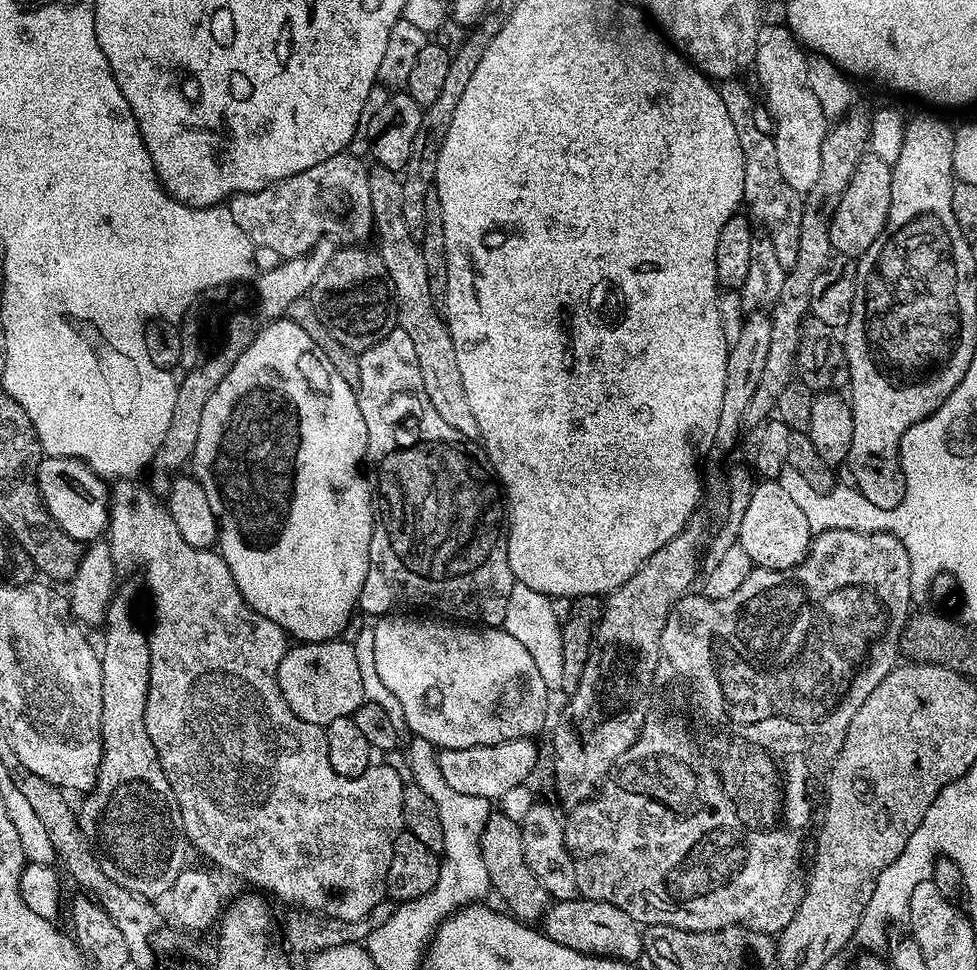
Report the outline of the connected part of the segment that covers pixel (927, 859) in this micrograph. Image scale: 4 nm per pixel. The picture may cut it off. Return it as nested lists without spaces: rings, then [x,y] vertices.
[[[920,824],[914,828],[913,834],[907,839],[906,846],[898,858],[886,866],[885,870],[879,874],[875,882],[874,892],[870,902],[867,903],[866,910],[860,916],[859,924],[856,927],[855,939],[857,945],[860,944],[868,952],[883,951],[888,944],[888,926],[891,921],[903,923],[907,921],[909,912],[910,894],[913,893],[914,886],[931,879],[933,866],[938,862],[937,854],[934,852],[924,852],[924,844],[912,844],[920,836]]]

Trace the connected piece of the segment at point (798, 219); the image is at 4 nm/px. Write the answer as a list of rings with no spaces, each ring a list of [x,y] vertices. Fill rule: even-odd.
[[[740,78],[723,81],[719,89],[720,98],[722,102],[726,102],[726,111],[730,113],[730,122],[734,122],[734,136],[742,145],[746,170],[743,207],[746,210],[748,208],[747,215],[753,221],[764,220],[764,228],[768,231],[765,233],[767,239],[772,241],[774,254],[778,254],[778,262],[784,269],[791,270],[798,258],[798,234],[802,230],[804,200],[801,193],[786,186],[786,178],[782,178],[782,170],[778,170],[778,150],[773,133],[763,132],[756,125],[756,100],[742,81]]]

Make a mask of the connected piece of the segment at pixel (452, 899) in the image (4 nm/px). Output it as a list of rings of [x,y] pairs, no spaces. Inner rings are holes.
[[[412,736],[409,741],[408,768],[412,771],[411,779],[438,806],[438,819],[442,822],[442,836],[444,838],[444,850],[440,856],[440,873],[438,874],[438,882],[434,882],[434,890],[430,890],[425,896],[418,897],[417,900],[403,901],[404,905],[408,907],[410,922],[416,924],[416,946],[421,950],[432,943],[432,937],[436,935],[440,923],[447,920],[453,912],[473,902],[483,901],[485,899],[483,896],[489,895],[492,883],[490,882],[490,874],[486,874],[486,862],[482,862],[480,835],[494,808],[486,798],[478,798],[474,794],[462,794],[446,782],[436,761],[437,749],[433,748],[429,740],[421,736]]]

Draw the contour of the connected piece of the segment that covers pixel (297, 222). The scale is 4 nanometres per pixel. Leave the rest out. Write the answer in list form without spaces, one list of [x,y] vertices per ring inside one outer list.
[[[341,154],[334,158],[326,158],[326,162],[318,162],[318,166],[310,166],[310,170],[302,170],[302,174],[294,174],[290,178],[282,178],[278,182],[274,182],[270,186],[266,186],[262,190],[257,192],[243,192],[237,196],[231,197],[227,201],[226,207],[230,210],[230,214],[234,218],[234,222],[238,222],[238,226],[242,228],[244,233],[250,237],[253,245],[257,249],[265,248],[268,252],[273,252],[274,255],[280,256],[276,258],[287,258],[289,256],[304,256],[306,253],[314,247],[317,240],[321,239],[325,234],[332,234],[336,227],[340,224],[340,219],[348,212],[348,236],[349,241],[352,242],[364,242],[367,236],[373,235],[374,229],[372,227],[372,207],[370,206],[370,186],[368,185],[368,168],[366,167],[363,159],[356,159],[349,154]]]

